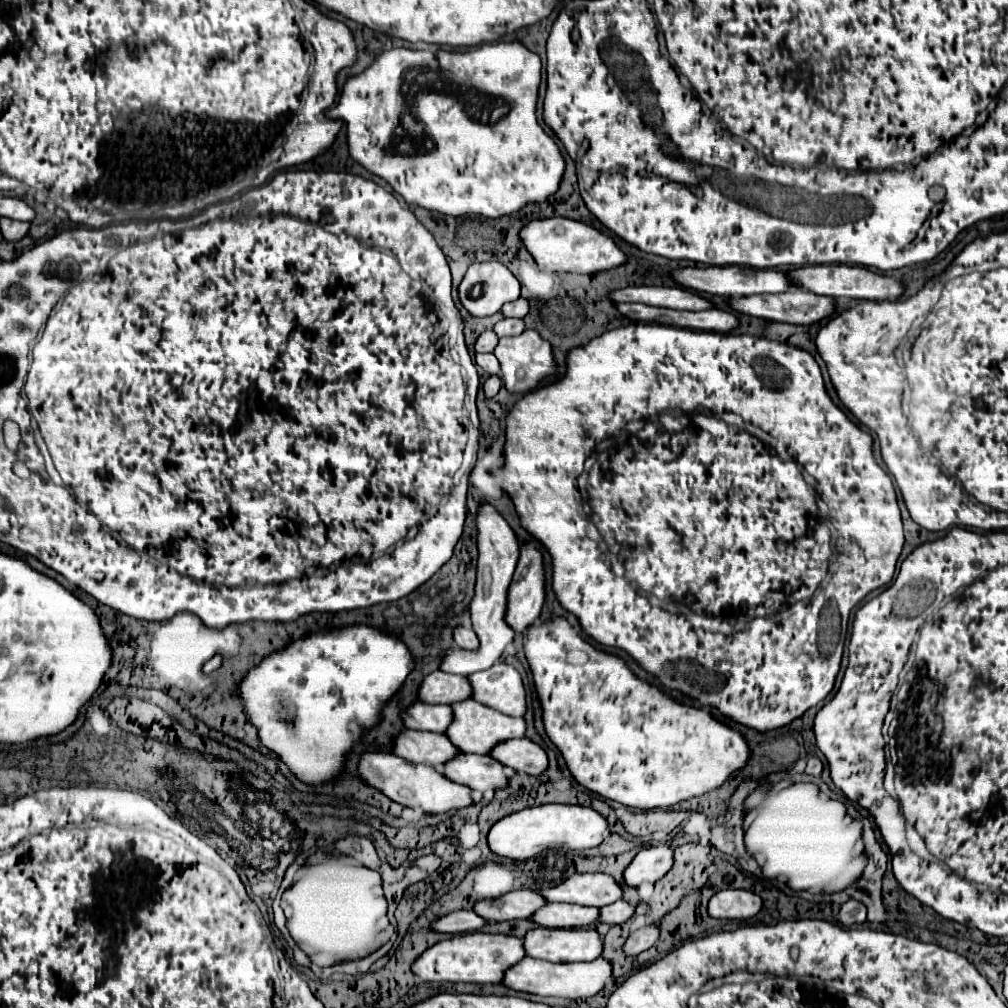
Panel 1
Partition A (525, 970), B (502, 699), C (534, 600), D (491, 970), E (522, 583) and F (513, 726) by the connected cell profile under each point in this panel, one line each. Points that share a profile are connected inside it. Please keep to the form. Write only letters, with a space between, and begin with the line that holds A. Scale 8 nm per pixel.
A
B
C E
D
F

